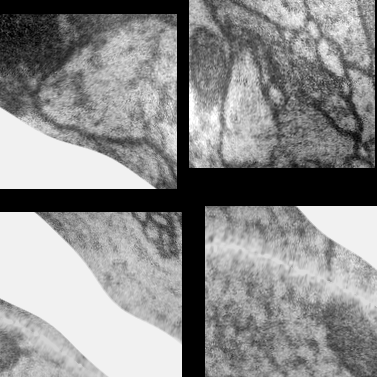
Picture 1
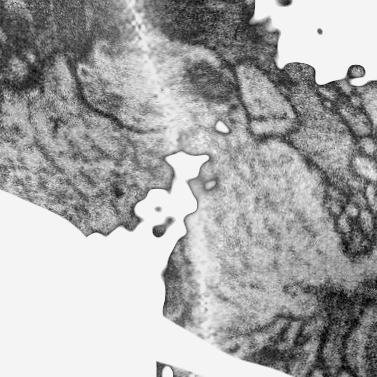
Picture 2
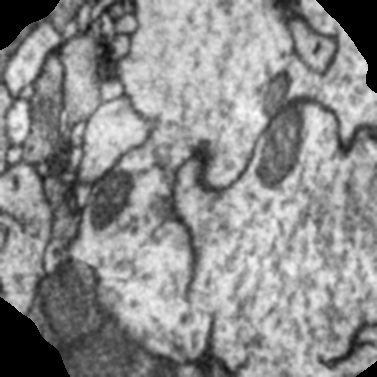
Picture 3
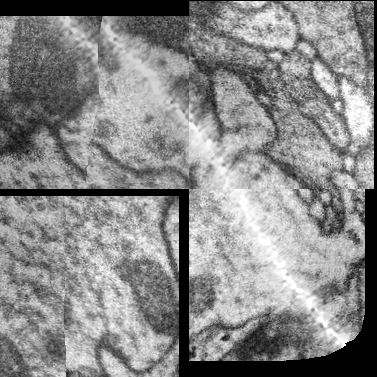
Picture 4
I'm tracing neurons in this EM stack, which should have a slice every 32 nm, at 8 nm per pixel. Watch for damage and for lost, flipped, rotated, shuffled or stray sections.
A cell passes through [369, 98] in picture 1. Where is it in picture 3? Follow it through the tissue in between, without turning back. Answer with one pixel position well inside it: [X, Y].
[27, 62]

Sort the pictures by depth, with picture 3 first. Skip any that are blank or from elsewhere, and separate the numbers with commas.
3, 1, 4, 2

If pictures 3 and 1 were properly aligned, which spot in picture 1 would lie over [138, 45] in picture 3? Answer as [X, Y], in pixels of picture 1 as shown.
[132, 221]

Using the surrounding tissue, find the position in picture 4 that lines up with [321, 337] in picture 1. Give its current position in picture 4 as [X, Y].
[127, 294]

